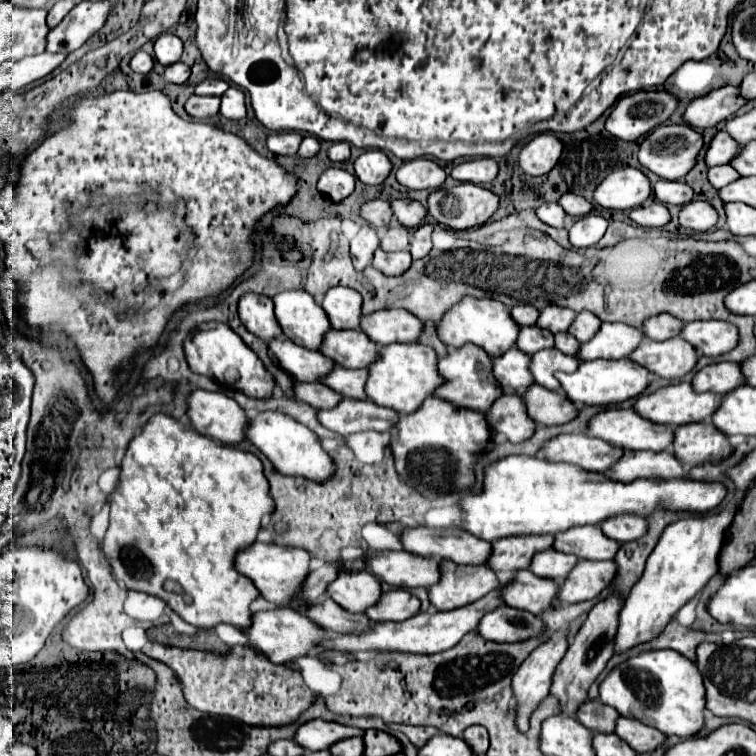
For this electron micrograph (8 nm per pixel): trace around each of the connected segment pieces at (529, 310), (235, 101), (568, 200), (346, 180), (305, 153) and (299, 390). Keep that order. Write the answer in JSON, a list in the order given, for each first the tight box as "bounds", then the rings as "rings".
[{"bounds":[509,305,537,325],"rings":[[[515,305],[509,309],[511,317],[515,323],[519,325],[535,325],[535,317],[537,317],[537,309],[531,305]]]},{"bounds":[221,87,245,119],"rings":[[[229,87],[221,95],[221,115],[227,119],[243,119],[245,117],[245,95],[237,87]]]},{"bounds":[559,193,591,217],"rings":[[[565,193],[559,199],[559,205],[571,217],[581,217],[581,215],[587,215],[591,211],[591,203],[587,199],[583,199],[581,195],[575,195],[575,193]]]},{"bounds":[317,167,355,201],"rings":[[[329,167],[321,173],[319,181],[317,181],[317,189],[325,195],[329,195],[329,199],[333,201],[341,201],[347,195],[353,193],[355,189],[355,177],[345,171],[345,169],[337,169],[337,167]]]},{"bounds":[297,135,319,157],"rings":[[[307,135],[307,137],[303,137],[297,155],[299,155],[299,157],[313,157],[317,151],[319,151],[319,141],[317,141],[315,137]]]},{"bounds":[293,381,341,409],"rings":[[[295,381],[293,383],[293,391],[295,391],[295,397],[299,401],[309,403],[315,409],[325,409],[325,407],[337,405],[339,397],[341,397],[333,389],[327,389],[323,383],[301,383],[301,381]]]}]

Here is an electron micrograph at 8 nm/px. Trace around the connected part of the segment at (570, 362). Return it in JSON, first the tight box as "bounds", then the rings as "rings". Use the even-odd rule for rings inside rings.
{"bounds":[529,347,579,391],"rings":[[[553,347],[553,349],[541,349],[535,355],[531,355],[529,371],[531,371],[535,383],[539,383],[551,391],[559,391],[559,381],[555,381],[553,373],[555,371],[573,373],[577,369],[577,365],[579,365],[579,361],[575,357],[559,353]]]}

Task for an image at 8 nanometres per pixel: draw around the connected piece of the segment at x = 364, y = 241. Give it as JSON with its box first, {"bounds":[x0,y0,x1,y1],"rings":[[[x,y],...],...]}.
{"bounds":[351,225,379,269],"rings":[[[363,225],[359,229],[359,233],[351,239],[351,257],[353,257],[353,265],[355,269],[365,269],[371,263],[373,251],[379,247],[379,237],[375,227],[371,225]]]}

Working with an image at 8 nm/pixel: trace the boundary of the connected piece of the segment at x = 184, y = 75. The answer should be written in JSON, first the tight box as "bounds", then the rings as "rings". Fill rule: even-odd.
{"bounds":[163,63,189,83],"rings":[[[173,63],[165,69],[163,77],[169,81],[169,83],[185,83],[189,79],[189,67],[185,63]]]}

